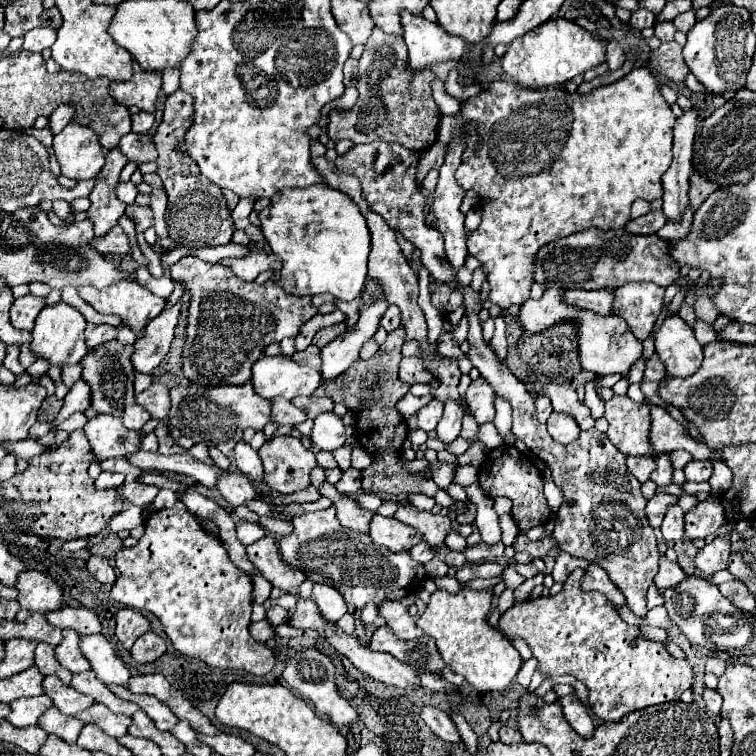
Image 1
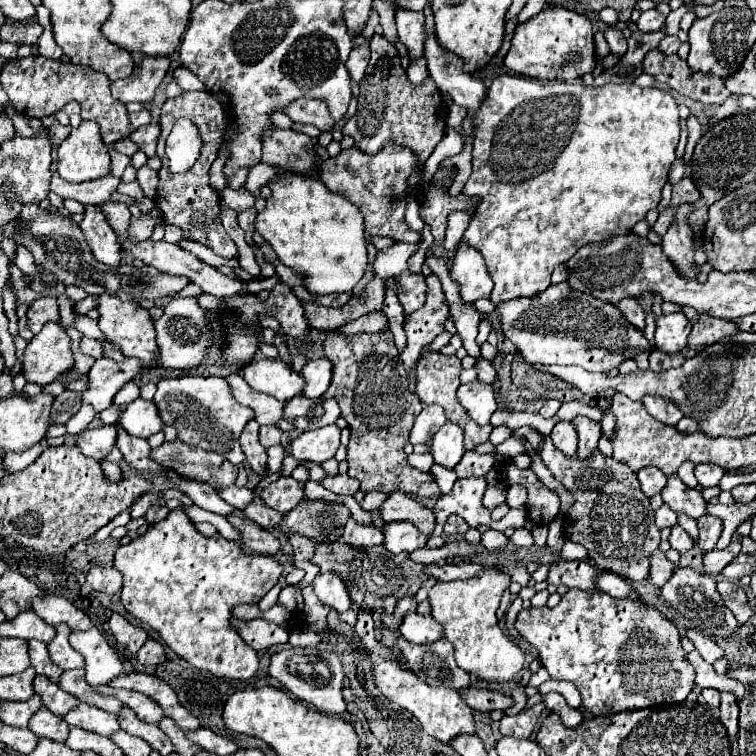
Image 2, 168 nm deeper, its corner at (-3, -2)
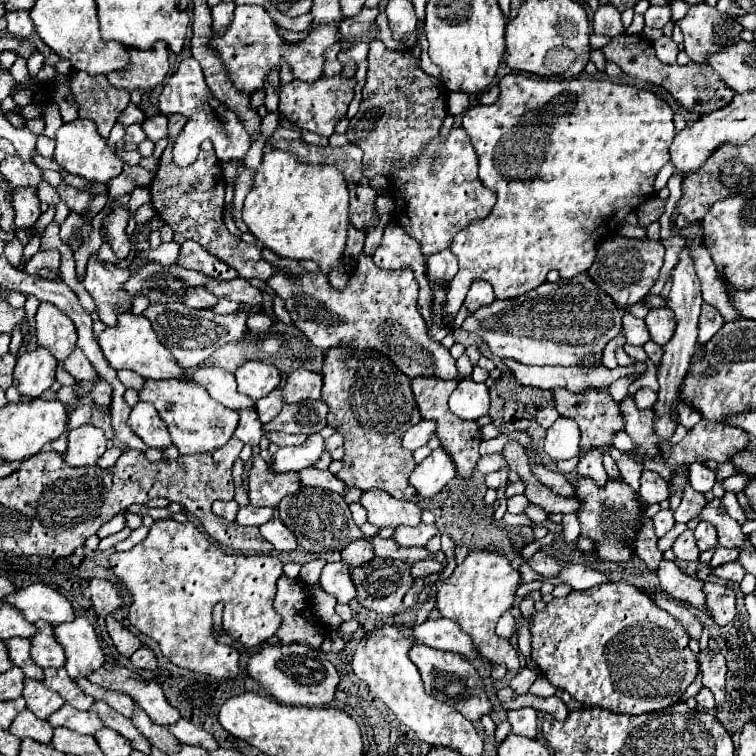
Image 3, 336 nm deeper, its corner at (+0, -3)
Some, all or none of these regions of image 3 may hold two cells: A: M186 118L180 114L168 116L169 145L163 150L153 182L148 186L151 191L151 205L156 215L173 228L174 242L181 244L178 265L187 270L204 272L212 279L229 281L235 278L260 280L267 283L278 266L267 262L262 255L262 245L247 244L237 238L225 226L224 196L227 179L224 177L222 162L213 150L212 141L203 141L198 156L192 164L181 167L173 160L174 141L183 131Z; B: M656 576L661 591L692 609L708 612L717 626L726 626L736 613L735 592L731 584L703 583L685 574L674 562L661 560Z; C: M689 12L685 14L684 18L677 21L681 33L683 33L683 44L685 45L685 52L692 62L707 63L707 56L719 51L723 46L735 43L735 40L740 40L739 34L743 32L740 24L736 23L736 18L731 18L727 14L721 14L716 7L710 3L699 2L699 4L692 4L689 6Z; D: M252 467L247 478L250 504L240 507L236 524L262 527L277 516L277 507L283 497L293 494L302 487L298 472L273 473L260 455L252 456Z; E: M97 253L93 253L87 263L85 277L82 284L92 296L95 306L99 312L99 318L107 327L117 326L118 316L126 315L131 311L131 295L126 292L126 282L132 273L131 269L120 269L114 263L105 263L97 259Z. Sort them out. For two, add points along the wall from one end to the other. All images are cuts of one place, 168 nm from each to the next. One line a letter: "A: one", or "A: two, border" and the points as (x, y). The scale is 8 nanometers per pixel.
A: two, border (180, 243), (187, 239), (192, 239), (230, 266), (238, 276)
B: two, border (704, 583), (701, 589), (708, 611)
C: one
D: two, border (250, 503), (255, 506), (269, 504), (276, 508)
E: one

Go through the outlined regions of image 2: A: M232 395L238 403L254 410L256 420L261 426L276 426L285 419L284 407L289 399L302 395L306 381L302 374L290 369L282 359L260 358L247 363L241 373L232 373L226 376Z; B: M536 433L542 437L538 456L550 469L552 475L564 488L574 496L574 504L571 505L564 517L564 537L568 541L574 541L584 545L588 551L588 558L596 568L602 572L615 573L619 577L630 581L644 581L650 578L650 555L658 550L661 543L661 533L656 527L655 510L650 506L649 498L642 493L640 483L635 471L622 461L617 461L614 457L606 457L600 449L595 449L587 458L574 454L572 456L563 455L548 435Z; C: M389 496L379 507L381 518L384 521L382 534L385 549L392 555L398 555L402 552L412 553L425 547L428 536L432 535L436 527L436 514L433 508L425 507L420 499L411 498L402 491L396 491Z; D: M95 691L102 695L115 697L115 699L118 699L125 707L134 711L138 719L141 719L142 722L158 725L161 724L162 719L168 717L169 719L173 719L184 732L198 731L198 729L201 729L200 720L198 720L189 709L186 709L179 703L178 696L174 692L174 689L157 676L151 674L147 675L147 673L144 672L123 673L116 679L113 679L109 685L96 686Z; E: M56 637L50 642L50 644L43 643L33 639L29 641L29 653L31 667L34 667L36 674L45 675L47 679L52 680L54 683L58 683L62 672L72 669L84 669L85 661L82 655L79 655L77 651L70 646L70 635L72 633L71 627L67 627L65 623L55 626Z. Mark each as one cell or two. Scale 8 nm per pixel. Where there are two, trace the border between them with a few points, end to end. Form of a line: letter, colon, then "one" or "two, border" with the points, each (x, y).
A: two, border (241, 372), (244, 380), (256, 391), (274, 396), (284, 404)
B: one
C: two, border (384, 522), (407, 520), (427, 536)
D: two, border (109, 685), (116, 688), (136, 690), (145, 694), (167, 716)
E: two, border (47, 644), (46, 648), (49, 657), (63, 670)

